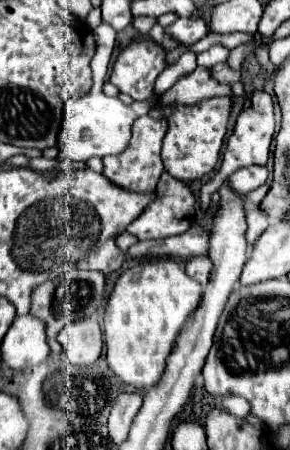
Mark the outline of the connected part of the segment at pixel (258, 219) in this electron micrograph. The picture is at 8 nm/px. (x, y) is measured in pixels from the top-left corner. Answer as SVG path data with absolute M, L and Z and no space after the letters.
M256 205L256 207L252 207L248 213L246 213L246 221L248 221L248 243L250 245L254 245L254 241L256 241L256 237L258 237L258 233L262 233L262 229L264 227L268 227L268 215L260 209L260 205Z

